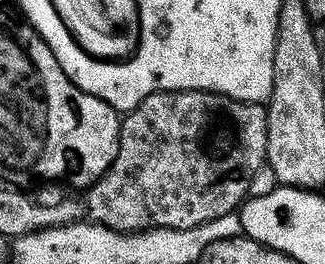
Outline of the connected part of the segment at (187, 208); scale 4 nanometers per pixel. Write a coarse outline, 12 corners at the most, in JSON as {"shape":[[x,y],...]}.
{"shape":[[152,93],[87,186],[89,222],[139,233],[233,212],[268,110]]}

